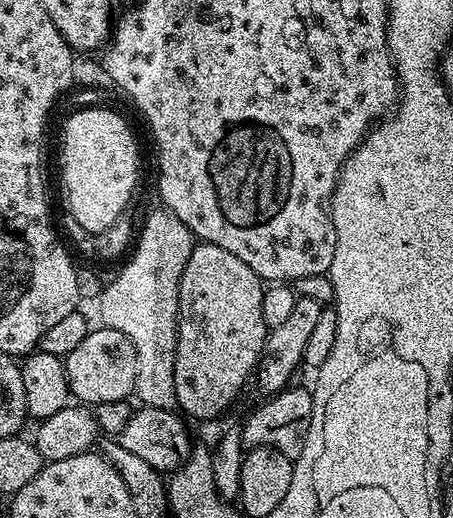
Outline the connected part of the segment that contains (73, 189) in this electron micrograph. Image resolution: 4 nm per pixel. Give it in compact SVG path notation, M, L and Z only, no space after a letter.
M97 104L87 108L73 109L73 114L64 122L64 143L60 154L64 157L64 194L68 197L67 213L74 216L91 236L98 235L114 224L114 220L129 209L128 201L136 190L136 173L140 170L140 146L136 134L128 122L112 110L103 110Z

